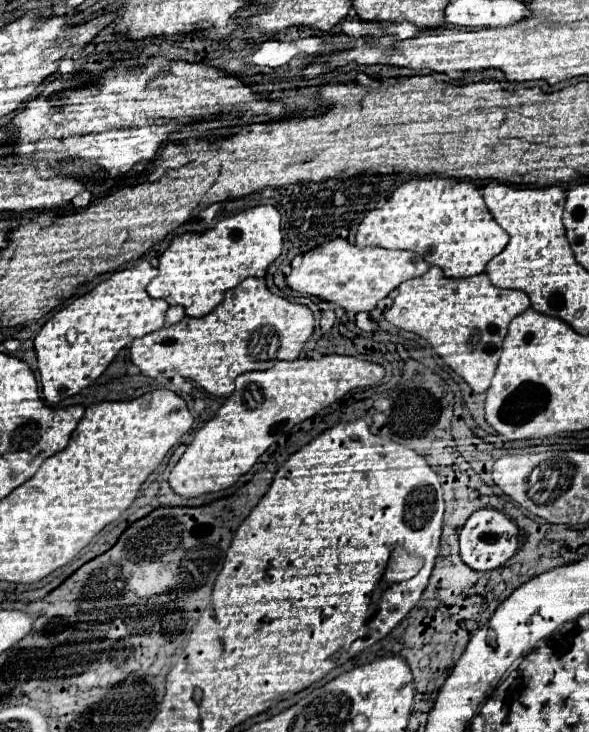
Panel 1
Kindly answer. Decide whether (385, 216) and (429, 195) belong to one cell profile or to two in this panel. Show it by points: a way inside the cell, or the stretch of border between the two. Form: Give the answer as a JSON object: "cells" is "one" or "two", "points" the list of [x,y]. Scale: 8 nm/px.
{"cells":"one","points":[[421,207]]}

